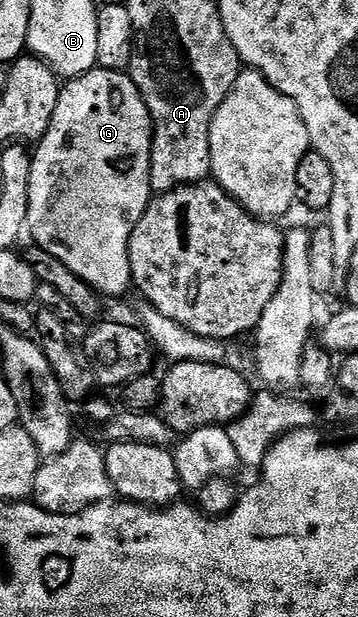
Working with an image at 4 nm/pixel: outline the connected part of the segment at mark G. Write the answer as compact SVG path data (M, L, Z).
M96 67L85 75L70 78L60 88L49 131L45 131L33 149L26 232L29 237L31 233L38 248L49 251L53 259L61 259L73 275L85 279L104 298L119 297L133 285L129 263L131 233L153 200L152 132L151 116L130 76Z

